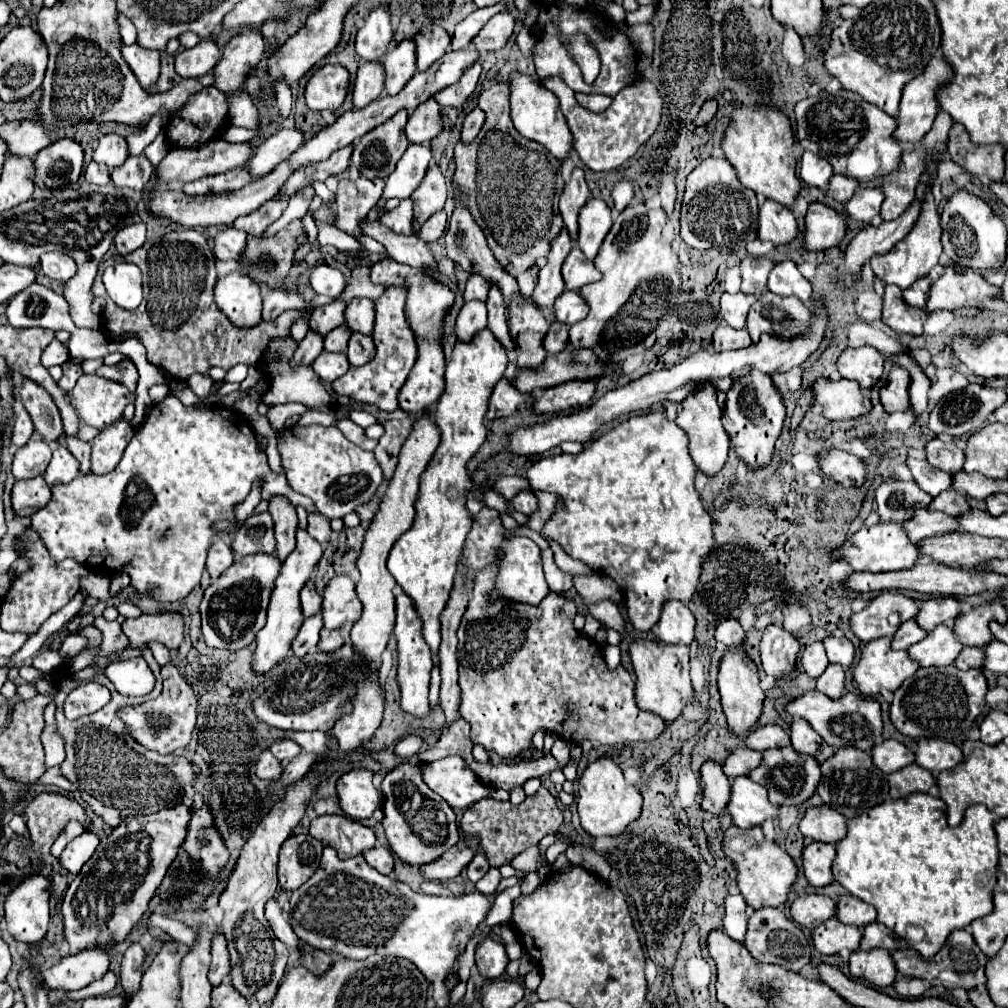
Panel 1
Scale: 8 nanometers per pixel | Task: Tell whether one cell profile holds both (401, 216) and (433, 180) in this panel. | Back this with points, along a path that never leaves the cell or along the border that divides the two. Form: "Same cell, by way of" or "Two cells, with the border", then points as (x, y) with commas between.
Two cells, with the border (411, 198), (413, 203), (414, 214), (413, 234)

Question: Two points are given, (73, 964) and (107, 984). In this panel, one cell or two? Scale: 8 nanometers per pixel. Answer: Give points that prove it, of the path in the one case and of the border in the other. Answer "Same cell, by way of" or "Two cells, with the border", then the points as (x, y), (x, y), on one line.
Two cells, with the border (68, 992), (80, 990), (90, 985), (92, 982), (102, 979), (102, 977), (104, 977), (104, 975), (106, 975), (106, 973), (109, 970)

